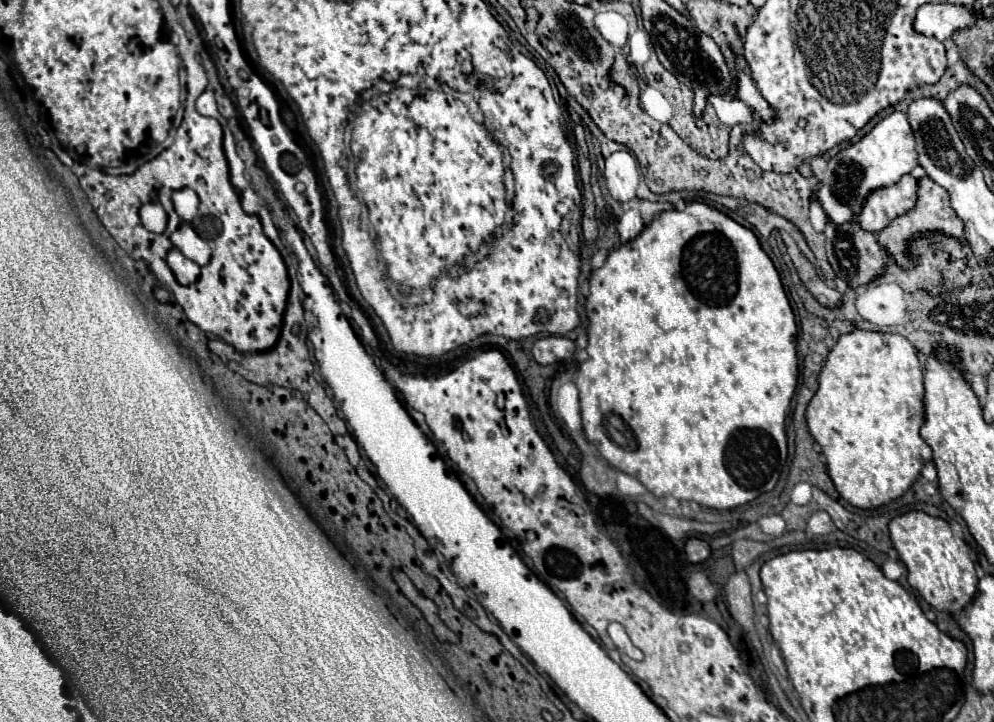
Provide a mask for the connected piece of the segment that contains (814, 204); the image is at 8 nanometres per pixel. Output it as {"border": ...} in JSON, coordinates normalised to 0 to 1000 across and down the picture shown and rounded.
{"border":[[[823,253],[816,270],[814,301],[819,319],[822,323],[828,323],[831,314],[832,301],[831,296],[828,294],[828,289],[826,288],[826,284],[824,283],[824,278],[820,271],[820,263],[822,263],[824,258],[825,255]]]}

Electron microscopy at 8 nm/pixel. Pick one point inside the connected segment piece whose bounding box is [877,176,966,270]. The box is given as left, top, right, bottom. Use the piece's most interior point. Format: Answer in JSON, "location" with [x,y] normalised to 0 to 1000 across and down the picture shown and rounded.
{"location":[938,295]}

